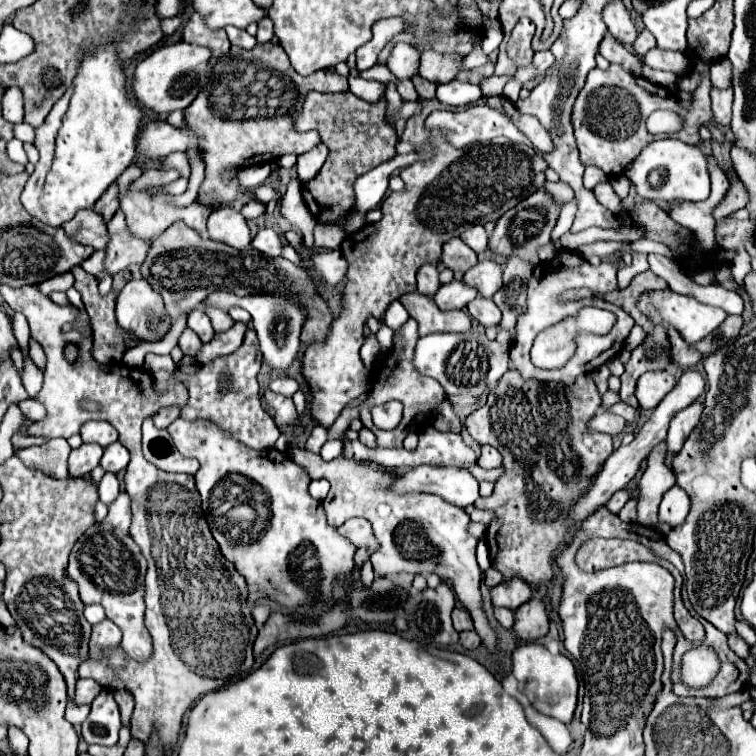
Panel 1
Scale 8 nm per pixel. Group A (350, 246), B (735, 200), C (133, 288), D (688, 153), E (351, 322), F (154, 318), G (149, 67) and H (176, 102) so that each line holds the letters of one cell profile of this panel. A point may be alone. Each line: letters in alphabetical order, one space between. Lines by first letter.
A E
B
C F
D
G H

